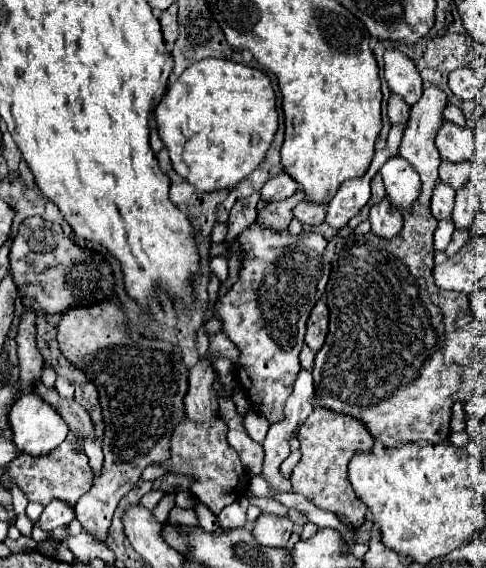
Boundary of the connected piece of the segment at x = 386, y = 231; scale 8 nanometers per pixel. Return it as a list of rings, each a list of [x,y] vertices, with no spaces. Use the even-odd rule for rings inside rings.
[[[387,197],[381,203],[375,203],[369,211],[369,221],[371,221],[371,231],[379,237],[395,237],[399,233],[399,229],[403,227],[403,217],[401,213],[395,213],[395,209],[391,209],[391,203],[387,201]]]

